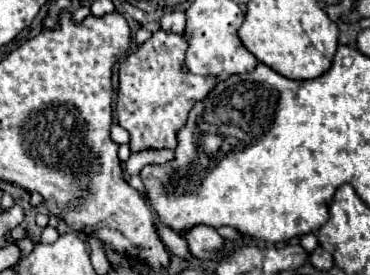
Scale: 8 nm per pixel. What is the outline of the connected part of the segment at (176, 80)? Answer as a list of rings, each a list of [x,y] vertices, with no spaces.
[[[160,29],[144,45],[120,61],[116,111],[120,125],[130,133],[132,153],[138,153],[146,147],[174,149],[176,131],[186,123],[188,111],[214,89],[216,77],[202,77],[182,69],[186,49],[188,43],[184,35]]]

